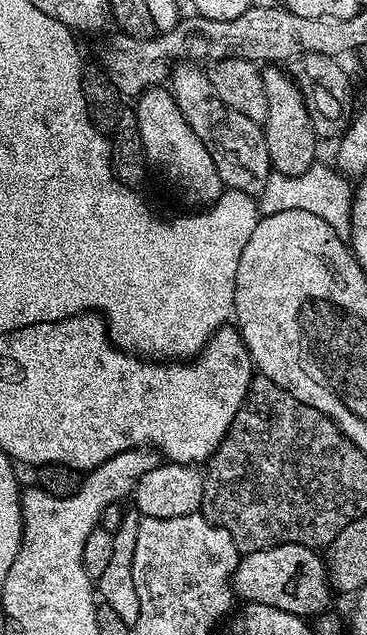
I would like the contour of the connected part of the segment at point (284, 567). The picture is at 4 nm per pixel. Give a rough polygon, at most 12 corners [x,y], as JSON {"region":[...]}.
{"region":[[284,543],[242,554],[236,598],[283,613],[330,610],[325,560]]}

